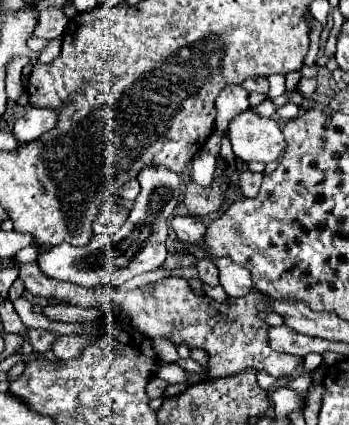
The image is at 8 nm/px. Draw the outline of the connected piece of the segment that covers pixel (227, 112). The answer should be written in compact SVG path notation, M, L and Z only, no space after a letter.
M242 85L224 87L220 91L220 95L216 97L218 115L216 115L216 123L214 123L214 133L224 133L230 119L248 107L250 107L249 93Z

